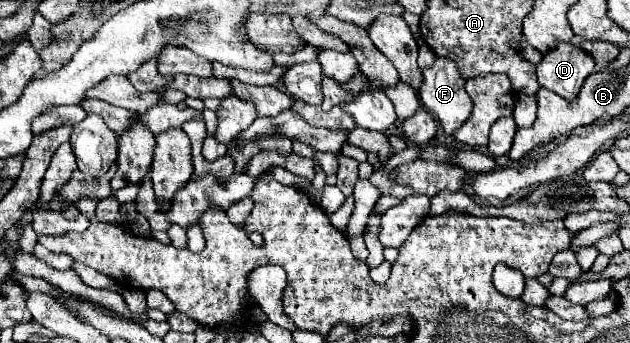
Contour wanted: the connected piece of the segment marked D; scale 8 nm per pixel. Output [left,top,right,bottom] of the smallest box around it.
[537,43,595,101]

